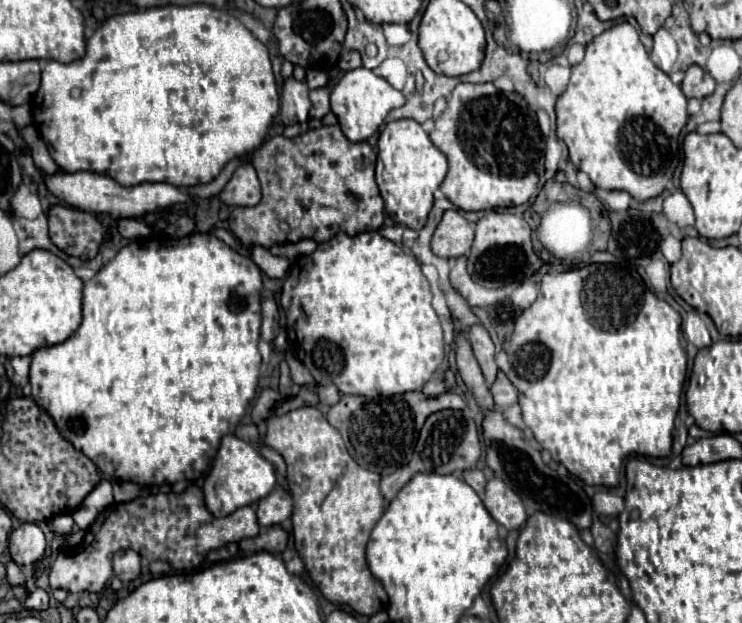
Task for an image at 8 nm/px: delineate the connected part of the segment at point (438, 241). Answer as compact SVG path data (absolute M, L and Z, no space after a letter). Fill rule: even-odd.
M450 209L444 213L432 237L432 251L442 257L460 257L470 253L470 245L474 241L474 227L456 211Z

